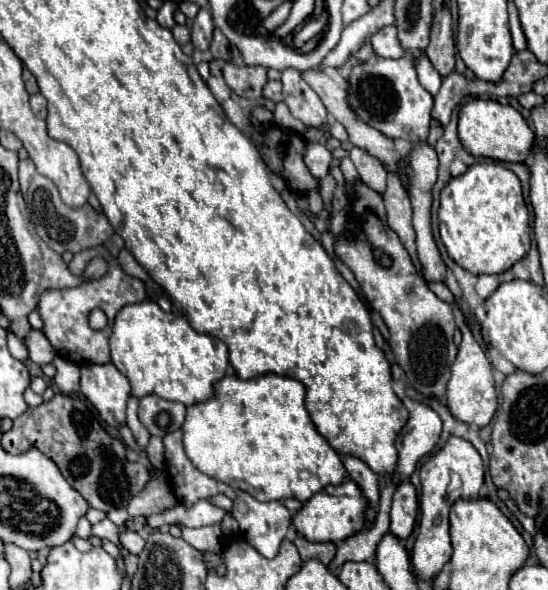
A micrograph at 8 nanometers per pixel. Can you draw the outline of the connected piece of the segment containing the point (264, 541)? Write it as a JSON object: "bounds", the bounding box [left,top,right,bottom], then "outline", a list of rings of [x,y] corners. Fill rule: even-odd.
{"bounds":[232,492,292,558],"outline":[[[240,492],[240,500],[248,506],[246,514],[240,514],[236,508],[232,510],[240,532],[262,556],[274,558],[292,522],[292,514],[282,502],[258,502],[248,492]]]}

